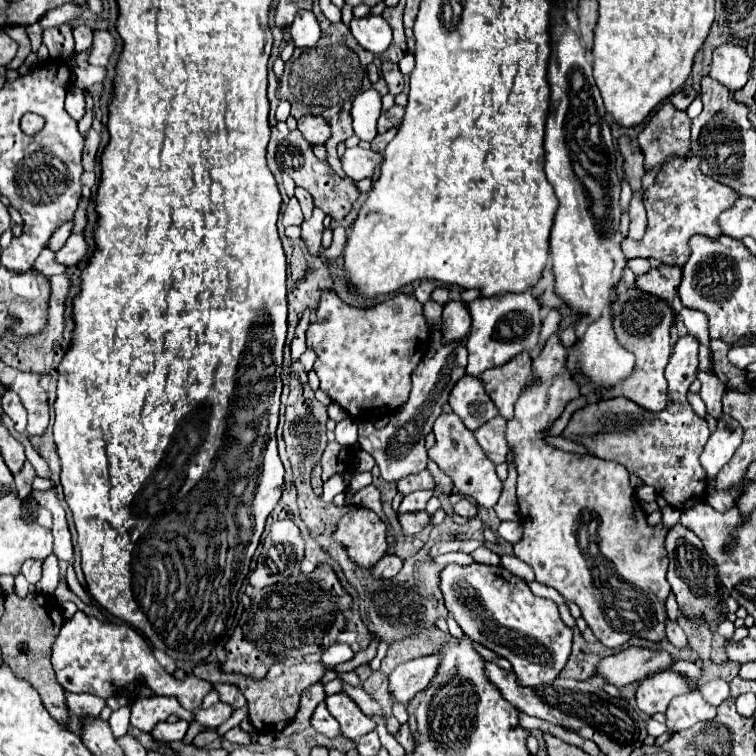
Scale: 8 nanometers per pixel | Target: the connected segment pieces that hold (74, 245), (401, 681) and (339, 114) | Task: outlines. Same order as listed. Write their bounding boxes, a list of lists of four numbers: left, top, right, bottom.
[[56,232,88,266],[390,654,440,704],[280,44,360,176]]

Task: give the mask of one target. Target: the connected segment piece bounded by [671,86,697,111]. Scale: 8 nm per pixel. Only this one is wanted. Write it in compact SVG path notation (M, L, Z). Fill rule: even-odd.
M689 86L689 90L691 90L690 93L681 91L671 97L671 103L680 111L686 111L687 107L697 96L697 92L692 86Z

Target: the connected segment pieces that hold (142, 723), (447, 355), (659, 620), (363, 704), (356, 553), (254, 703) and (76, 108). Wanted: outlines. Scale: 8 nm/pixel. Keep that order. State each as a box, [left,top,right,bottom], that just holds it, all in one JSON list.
[[130,696,194,732],[358,330,466,482],[506,330,670,648],[344,684,380,716],[334,508,386,566],[192,662,326,734],[66,86,86,120]]

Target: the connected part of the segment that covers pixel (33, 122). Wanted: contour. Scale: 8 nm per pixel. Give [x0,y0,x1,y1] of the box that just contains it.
[22,114,44,134]

